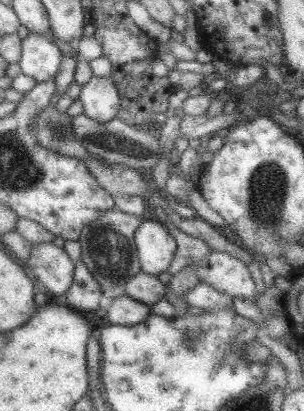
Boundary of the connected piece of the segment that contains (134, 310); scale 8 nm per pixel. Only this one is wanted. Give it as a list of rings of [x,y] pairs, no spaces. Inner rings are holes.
[[[126,294],[116,298],[112,304],[103,309],[110,324],[135,325],[148,319],[152,313],[151,306],[133,300]]]

